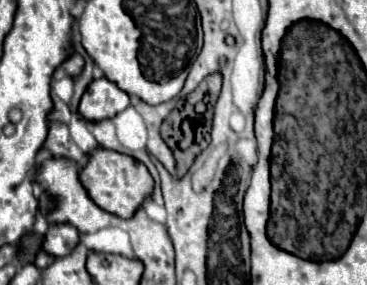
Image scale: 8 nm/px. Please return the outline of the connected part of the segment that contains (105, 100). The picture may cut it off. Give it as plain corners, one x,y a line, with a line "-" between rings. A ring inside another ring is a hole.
103,77
103,79
95,79
89,85
89,89
81,99
79,113
87,121
103,121
103,119
111,119
129,105
131,105
129,95

